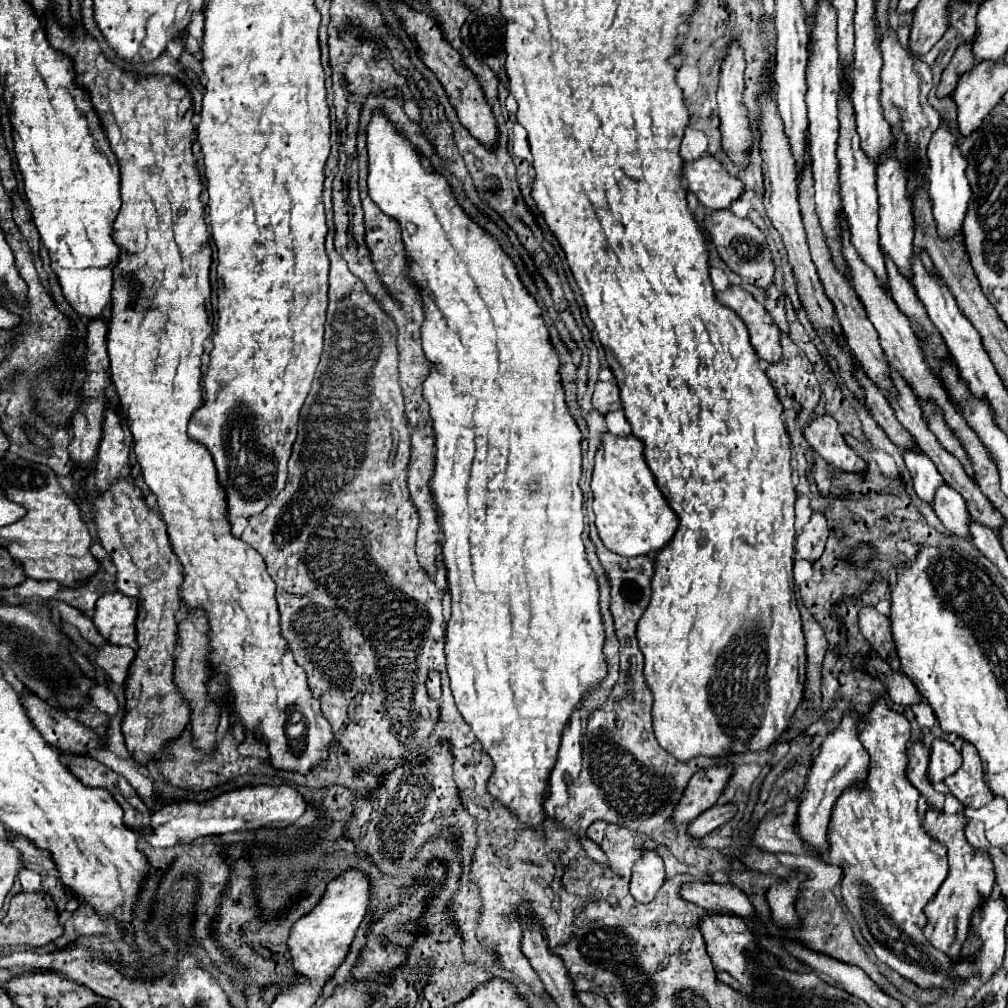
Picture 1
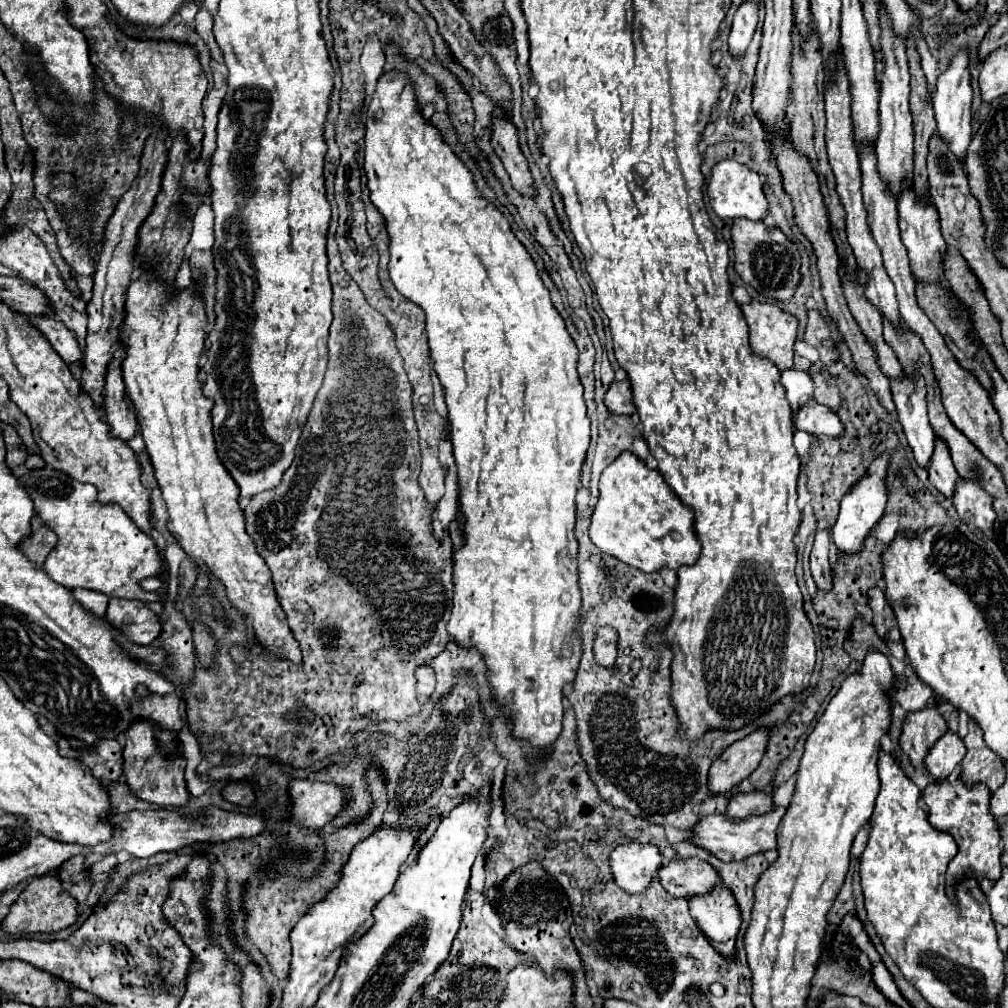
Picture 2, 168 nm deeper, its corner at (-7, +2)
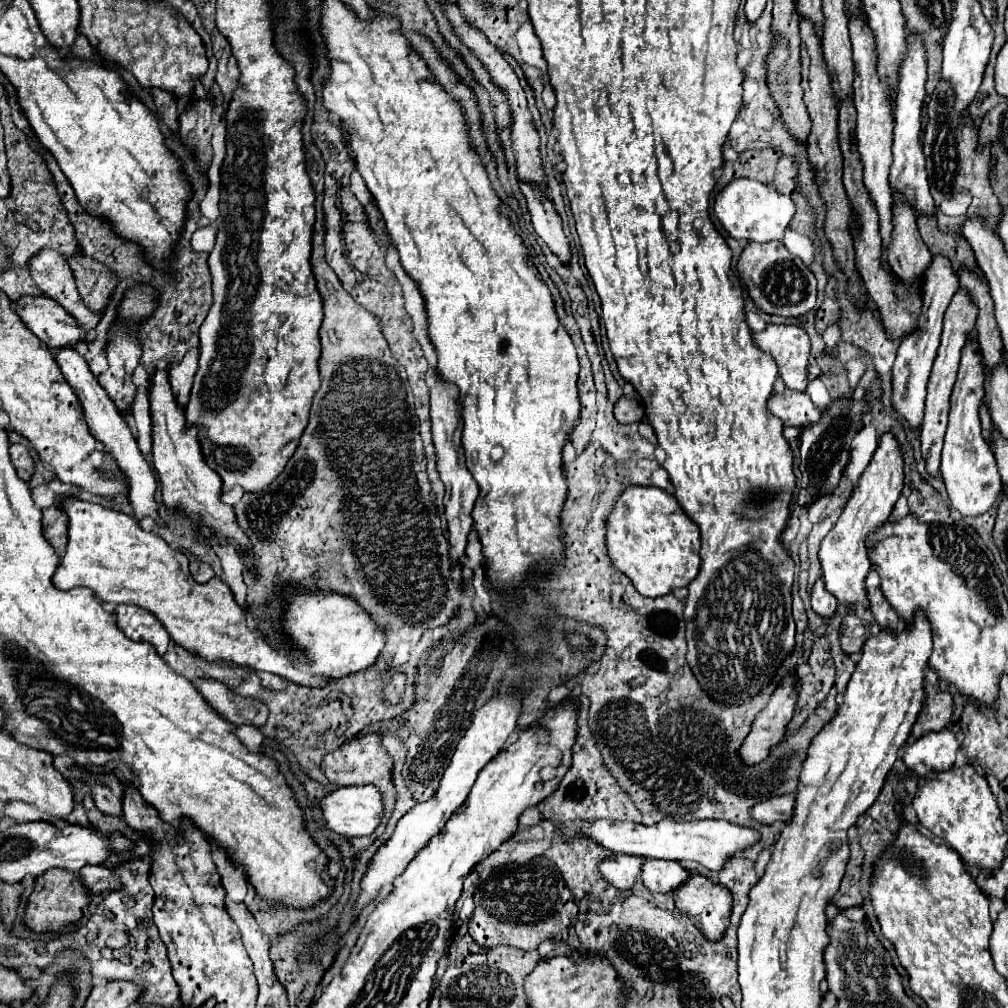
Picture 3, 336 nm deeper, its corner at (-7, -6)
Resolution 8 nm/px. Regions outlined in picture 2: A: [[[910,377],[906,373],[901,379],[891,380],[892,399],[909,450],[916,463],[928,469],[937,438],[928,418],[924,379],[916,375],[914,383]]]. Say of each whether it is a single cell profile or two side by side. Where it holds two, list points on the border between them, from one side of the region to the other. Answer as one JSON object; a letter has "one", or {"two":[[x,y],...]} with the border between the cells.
{"A":"one"}

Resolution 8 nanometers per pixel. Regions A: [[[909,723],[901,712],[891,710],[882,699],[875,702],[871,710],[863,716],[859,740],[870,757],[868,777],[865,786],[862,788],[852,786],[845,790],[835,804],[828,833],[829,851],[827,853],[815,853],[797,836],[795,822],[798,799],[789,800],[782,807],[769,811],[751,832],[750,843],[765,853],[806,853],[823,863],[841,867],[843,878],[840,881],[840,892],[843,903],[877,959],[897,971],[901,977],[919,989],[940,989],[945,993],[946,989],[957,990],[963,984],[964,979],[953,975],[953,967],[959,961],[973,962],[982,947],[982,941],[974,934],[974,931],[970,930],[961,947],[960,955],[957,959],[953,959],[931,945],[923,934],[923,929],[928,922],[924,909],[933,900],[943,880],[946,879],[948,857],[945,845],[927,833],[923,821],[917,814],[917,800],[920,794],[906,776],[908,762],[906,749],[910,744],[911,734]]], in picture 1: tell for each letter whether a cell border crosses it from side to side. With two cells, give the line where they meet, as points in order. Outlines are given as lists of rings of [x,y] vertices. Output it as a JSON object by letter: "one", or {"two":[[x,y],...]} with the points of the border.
{"A":"one"}

